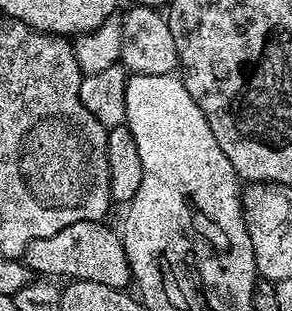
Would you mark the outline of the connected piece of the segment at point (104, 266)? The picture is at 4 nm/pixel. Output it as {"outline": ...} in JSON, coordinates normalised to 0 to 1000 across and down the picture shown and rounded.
{"outline":[[[349,711],[247,717],[247,730],[192,743],[192,756],[123,768],[89,797],[82,846],[103,862],[106,881],[140,884],[158,897],[226,891],[240,904],[356,910],[370,923],[414,932],[428,932],[432,913],[442,920],[452,904],[418,765]]]}

